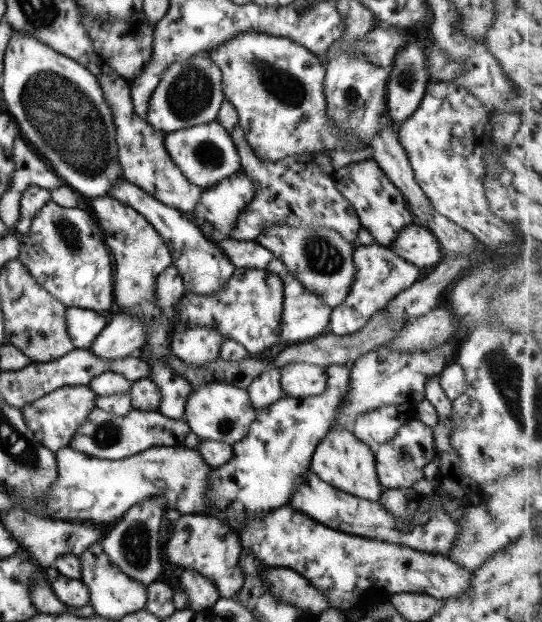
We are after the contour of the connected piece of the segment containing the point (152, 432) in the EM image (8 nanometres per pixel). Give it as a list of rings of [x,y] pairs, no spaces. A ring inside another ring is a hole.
[[[94,408],[72,436],[69,446],[94,458],[120,461],[152,447],[182,446],[190,431],[184,419],[168,418],[159,410],[143,411],[133,408],[130,413],[120,416]]]

